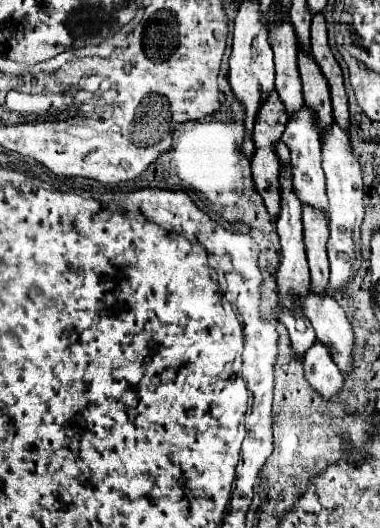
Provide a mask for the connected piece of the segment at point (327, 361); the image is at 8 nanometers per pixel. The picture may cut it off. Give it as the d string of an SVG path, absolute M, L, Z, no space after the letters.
M314 341L314 345L304 353L302 359L304 359L304 373L308 383L318 393L322 393L322 397L332 397L342 389L344 385L342 373L324 343Z

